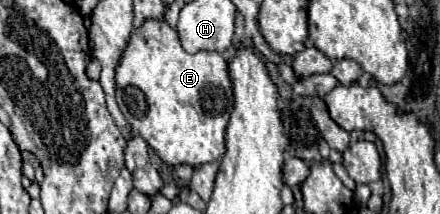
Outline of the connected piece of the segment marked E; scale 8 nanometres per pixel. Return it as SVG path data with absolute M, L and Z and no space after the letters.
M163 18L145 20L131 32L115 70L117 104L131 128L169 164L199 166L225 154L225 126L233 112L227 60L219 52L187 54L177 30Z

